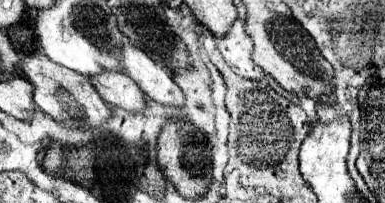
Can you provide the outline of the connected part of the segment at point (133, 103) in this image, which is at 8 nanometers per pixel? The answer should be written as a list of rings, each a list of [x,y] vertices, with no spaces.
[[[102,71],[100,75],[94,75],[90,83],[94,83],[96,91],[106,103],[118,105],[128,111],[140,111],[144,107],[144,93],[124,73]]]

